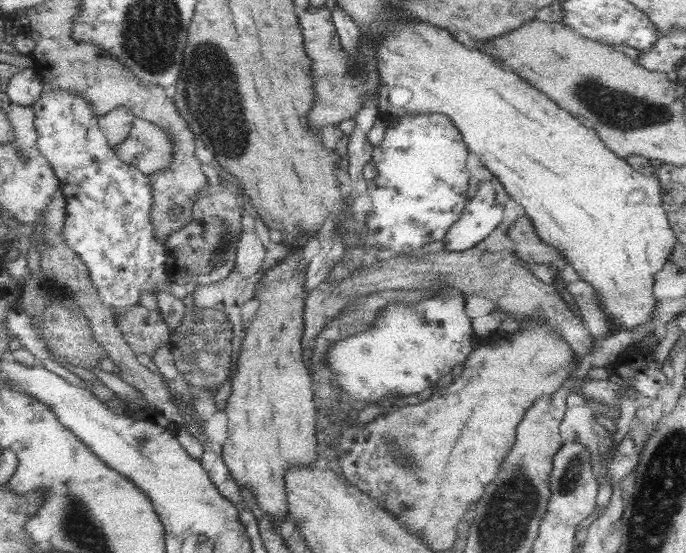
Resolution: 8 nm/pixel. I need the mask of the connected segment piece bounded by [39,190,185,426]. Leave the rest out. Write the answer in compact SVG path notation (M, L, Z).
M57 191L49 206L44 210L43 219L45 226L39 248L39 266L45 278L53 279L60 285L66 285L72 292L78 306L88 317L96 341L106 350L106 356L120 369L120 379L134 387L142 395L147 403L153 408L158 418L165 422L175 422L180 426L185 426L183 416L177 404L172 397L172 392L159 372L152 371L148 364L140 358L130 344L125 340L122 330L116 324L116 316L113 309L104 305L97 287L93 284L90 270L85 261L75 252L64 239L62 230L66 225L67 207L69 200L66 198L64 191Z

